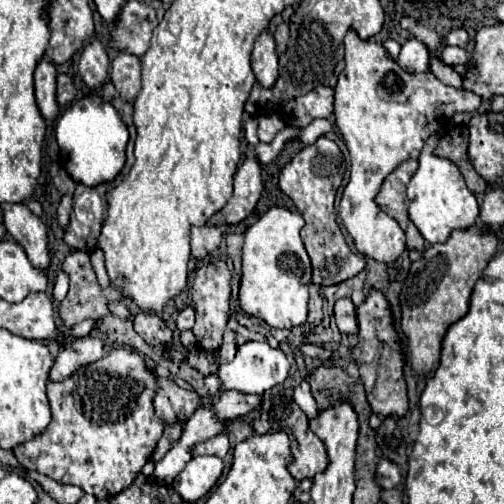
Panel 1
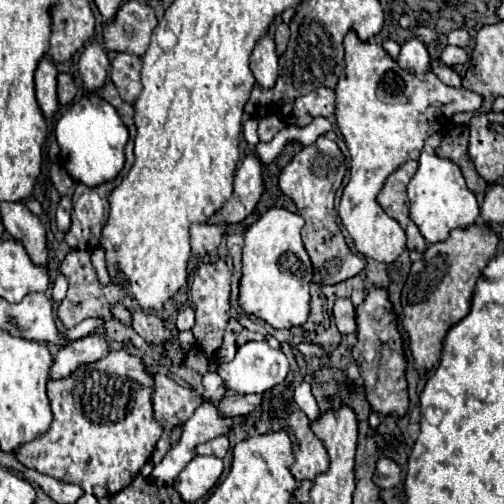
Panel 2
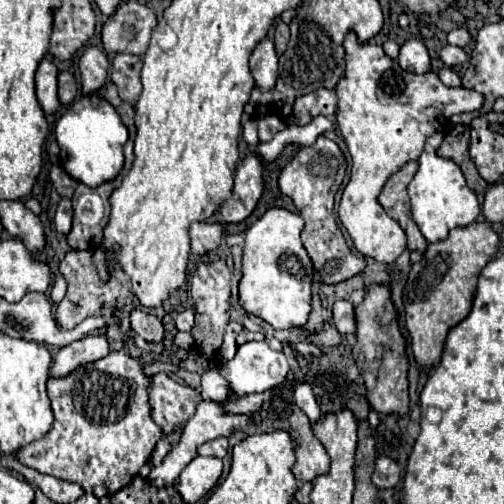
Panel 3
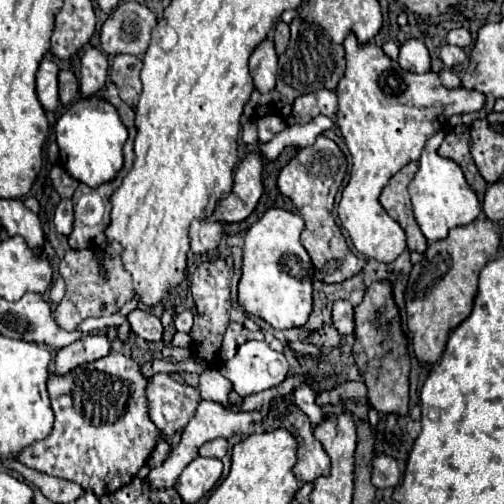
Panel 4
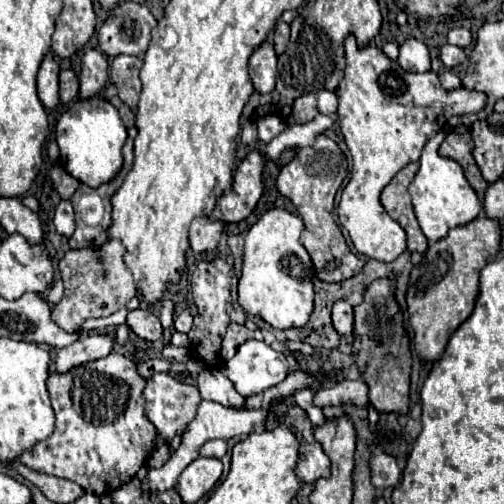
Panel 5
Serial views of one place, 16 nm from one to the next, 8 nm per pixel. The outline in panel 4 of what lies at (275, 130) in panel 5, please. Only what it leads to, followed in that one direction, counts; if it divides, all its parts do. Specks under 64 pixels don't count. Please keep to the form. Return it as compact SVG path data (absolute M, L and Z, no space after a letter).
M274 114L264 116L264 118L258 120L258 138L260 138L260 142L268 142L268 140L272 140L278 132L282 132L284 128L286 128L286 124L284 124L282 118L278 118L278 116L274 116Z

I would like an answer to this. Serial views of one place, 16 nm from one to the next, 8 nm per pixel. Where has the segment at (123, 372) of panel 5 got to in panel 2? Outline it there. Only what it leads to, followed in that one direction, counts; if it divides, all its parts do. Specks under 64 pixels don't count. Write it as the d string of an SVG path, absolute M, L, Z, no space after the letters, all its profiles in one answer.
M124 348L110 350L98 362L80 366L64 380L48 380L48 398L54 420L40 438L16 448L14 454L18 462L60 482L78 484L84 492L94 494L96 498L110 498L118 494L132 484L140 468L150 460L150 454L162 436L162 424L156 420L152 408L154 384L154 374L146 372L144 360Z

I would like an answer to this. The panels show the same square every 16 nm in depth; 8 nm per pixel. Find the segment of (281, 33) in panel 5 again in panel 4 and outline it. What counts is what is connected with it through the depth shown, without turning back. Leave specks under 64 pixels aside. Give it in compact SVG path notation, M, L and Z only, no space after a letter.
M278 22L278 24L276 24L276 32L274 32L274 46L276 46L276 54L282 54L282 52L286 50L288 38L290 38L290 28L288 28L288 24Z

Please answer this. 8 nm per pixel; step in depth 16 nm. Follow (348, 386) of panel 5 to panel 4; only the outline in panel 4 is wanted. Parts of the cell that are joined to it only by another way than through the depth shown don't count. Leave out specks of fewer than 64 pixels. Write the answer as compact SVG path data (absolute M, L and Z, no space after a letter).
M344 382L332 388L330 392L322 392L316 398L316 404L336 404L342 398L356 398L360 402L366 402L366 386L362 382Z

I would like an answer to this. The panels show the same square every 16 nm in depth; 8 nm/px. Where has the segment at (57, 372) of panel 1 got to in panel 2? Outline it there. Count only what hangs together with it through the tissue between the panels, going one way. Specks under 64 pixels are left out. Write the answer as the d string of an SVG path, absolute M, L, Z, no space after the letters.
M84 336L80 340L74 340L60 348L58 356L54 358L50 378L52 380L64 380L68 378L78 366L96 362L104 358L108 352L108 344L100 336Z

